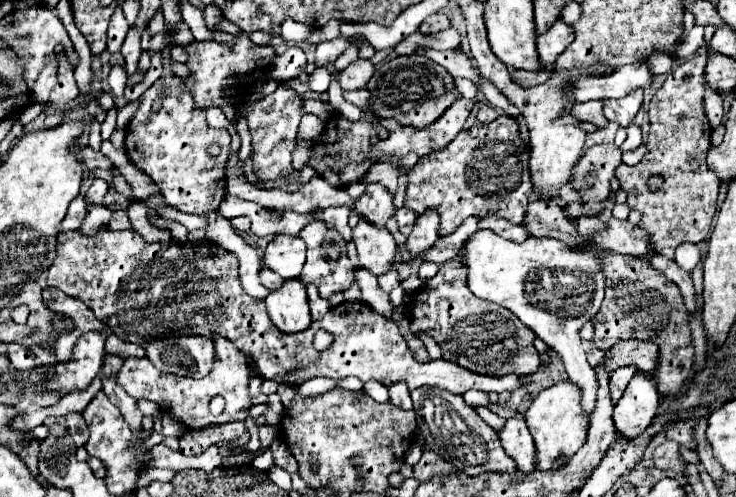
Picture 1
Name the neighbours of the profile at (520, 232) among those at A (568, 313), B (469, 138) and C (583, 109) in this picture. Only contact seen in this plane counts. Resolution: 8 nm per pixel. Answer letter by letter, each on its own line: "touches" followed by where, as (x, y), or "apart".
A: touches (504, 237)
B: touches (501, 217)
C: apart

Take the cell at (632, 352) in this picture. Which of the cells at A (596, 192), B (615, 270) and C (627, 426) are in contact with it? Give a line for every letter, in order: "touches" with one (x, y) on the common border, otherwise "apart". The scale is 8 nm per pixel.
A: apart
B: touches (642, 340)
C: touches (646, 372)

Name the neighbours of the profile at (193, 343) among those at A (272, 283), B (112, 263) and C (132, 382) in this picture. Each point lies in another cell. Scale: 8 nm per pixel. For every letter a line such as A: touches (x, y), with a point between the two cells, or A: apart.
A: apart
B: touches (178, 336)
C: touches (182, 375)

